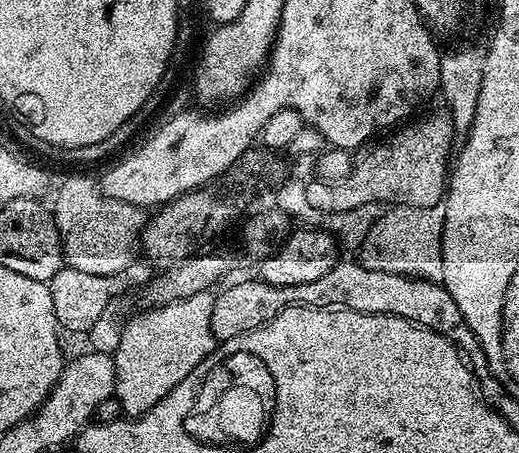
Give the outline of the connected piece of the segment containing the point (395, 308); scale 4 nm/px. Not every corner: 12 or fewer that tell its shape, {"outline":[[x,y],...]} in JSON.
{"outline":[[340,260],[322,280],[225,285],[220,342],[287,306],[393,314],[480,348],[454,296],[424,276]]}

